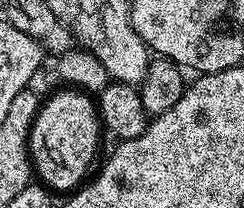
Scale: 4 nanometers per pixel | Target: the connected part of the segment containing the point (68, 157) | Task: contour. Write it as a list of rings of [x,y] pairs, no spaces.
[[[60,88],[49,102],[47,99],[41,105],[32,125],[32,135],[28,137],[35,177],[47,186],[49,191],[75,191],[89,177],[88,165],[96,158],[100,134],[102,135],[102,123],[97,103],[87,93]]]

